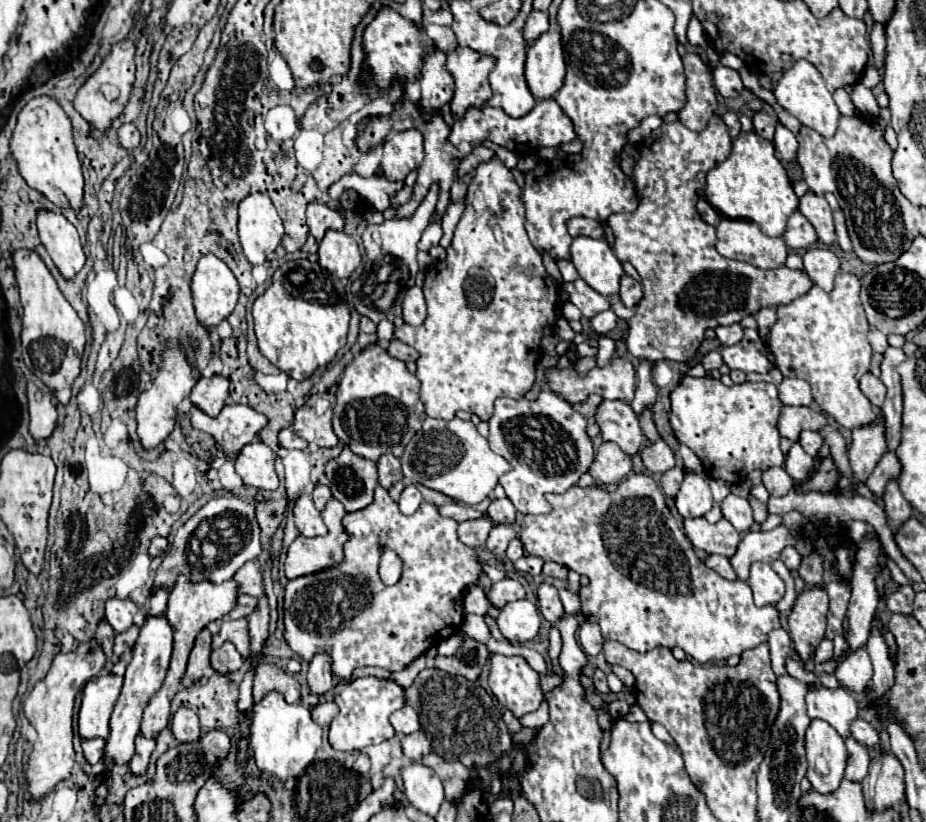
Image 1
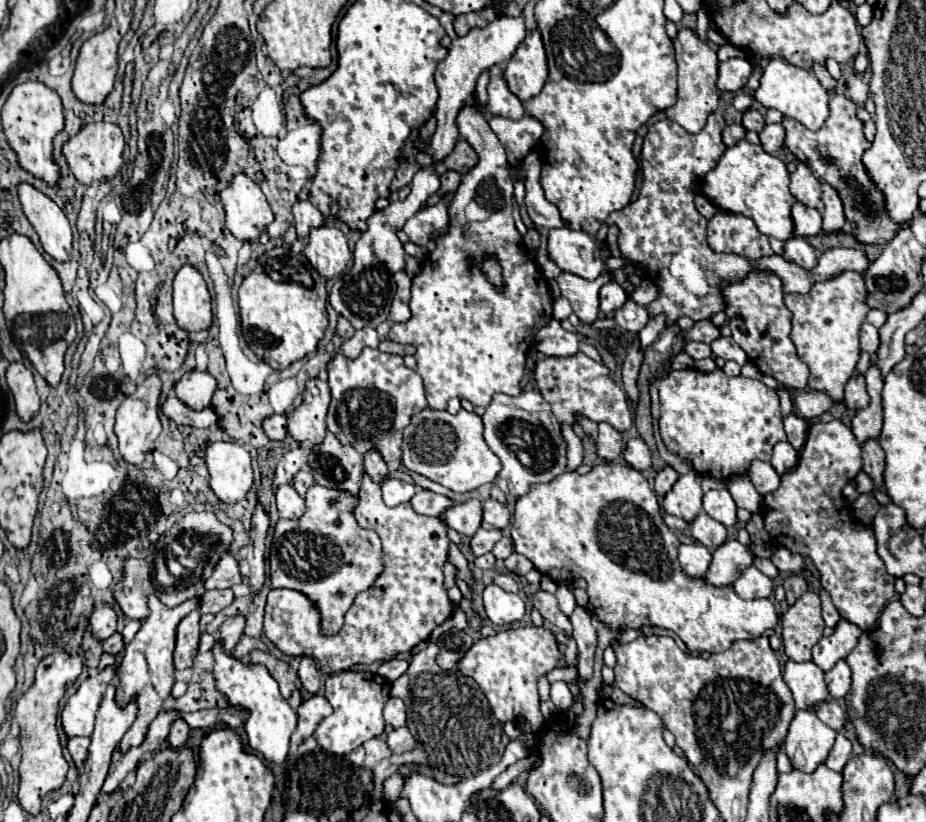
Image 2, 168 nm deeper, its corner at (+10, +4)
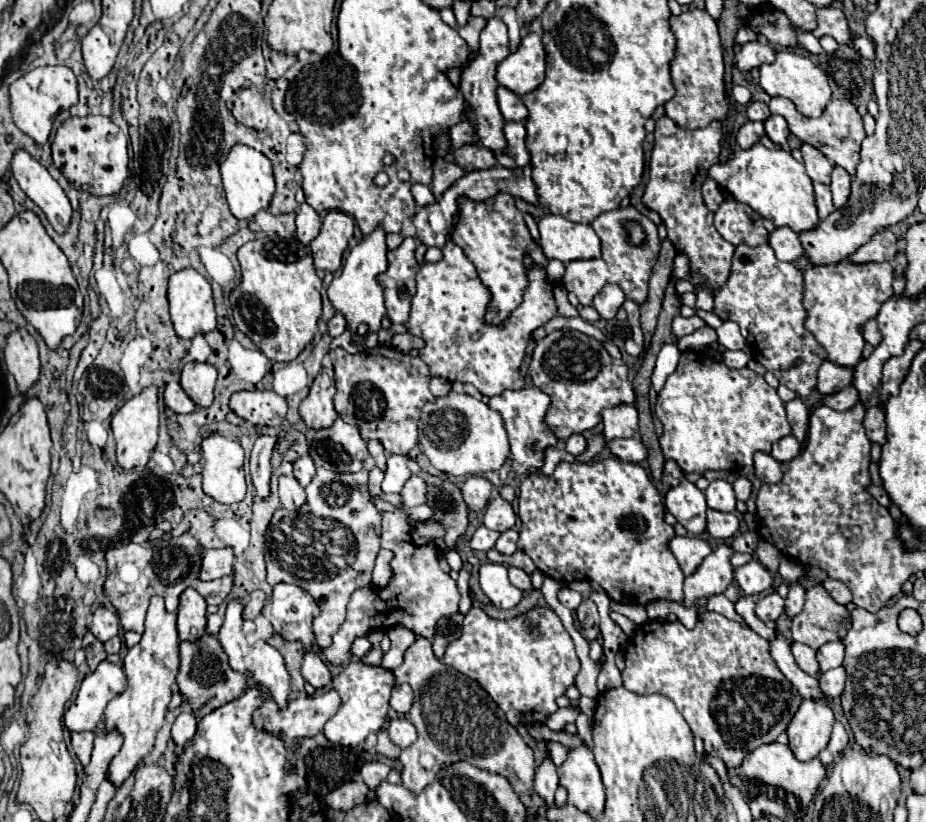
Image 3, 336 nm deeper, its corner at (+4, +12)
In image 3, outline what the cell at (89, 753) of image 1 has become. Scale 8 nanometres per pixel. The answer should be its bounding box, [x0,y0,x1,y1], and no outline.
[72,732,94,766]

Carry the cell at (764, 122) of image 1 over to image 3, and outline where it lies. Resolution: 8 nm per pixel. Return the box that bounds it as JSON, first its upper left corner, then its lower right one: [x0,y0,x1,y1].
[748,102,770,120]

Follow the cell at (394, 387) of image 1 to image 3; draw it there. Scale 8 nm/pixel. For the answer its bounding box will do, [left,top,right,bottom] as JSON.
[330,346,434,456]

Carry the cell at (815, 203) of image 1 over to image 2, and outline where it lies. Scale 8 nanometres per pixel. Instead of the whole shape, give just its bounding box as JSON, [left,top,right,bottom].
[790,162,824,212]

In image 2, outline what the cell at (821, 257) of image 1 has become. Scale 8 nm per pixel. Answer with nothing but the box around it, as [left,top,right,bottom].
[782,236,816,270]

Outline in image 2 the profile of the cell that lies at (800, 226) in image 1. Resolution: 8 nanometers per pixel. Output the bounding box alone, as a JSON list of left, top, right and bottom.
[792,202,822,236]

